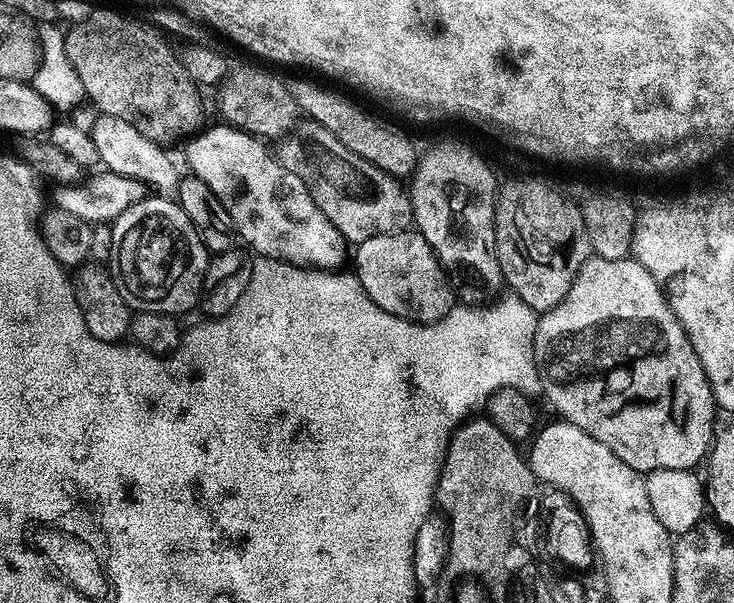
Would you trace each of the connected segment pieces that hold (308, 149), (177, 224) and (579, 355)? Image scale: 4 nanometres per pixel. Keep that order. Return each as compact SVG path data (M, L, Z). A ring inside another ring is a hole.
M301 123L294 134L283 137L282 143L279 159L302 178L310 198L314 198L314 206L349 245L355 246L366 242L366 238L382 234L403 232L413 223L409 193L396 188L397 181L380 168L361 161L360 157L346 150L346 146L342 146L342 142L321 124Z
M148 194L111 221L112 264L116 288L133 313L161 312L179 317L197 307L204 287L210 251L199 229L175 199L164 194Z
M593 254L584 265L581 263L566 298L562 298L562 302L558 302L558 306L554 306L549 312L539 313L532 339L532 357L540 375L543 399L548 399L556 407L555 415L559 419L586 430L586 434L598 438L602 446L610 446L610 450L614 450L614 454L618 454L618 458L622 458L622 462L626 462L626 466L630 466L634 471L647 474L656 470L682 470L684 468L692 470L697 467L695 464L700 459L701 463L709 455L714 443L712 427L716 424L718 409L716 400L708 388L706 370L700 364L698 354L692 349L686 330L678 322L674 310L669 306L660 283L650 274L650 270L646 270L646 266L642 266L634 258L611 260L605 256Z

